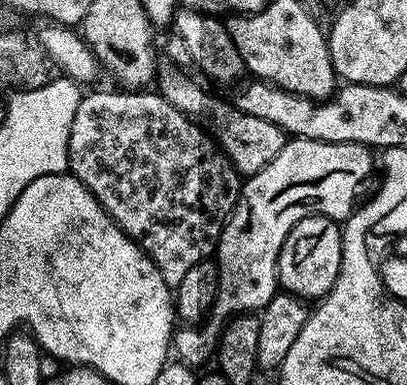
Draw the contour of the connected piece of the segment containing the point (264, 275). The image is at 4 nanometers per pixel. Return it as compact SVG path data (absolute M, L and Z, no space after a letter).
M291 138L281 148L281 152L277 152L277 157L269 163L265 164L265 168L261 168L261 172L250 175L242 183L239 199L235 205L235 211L227 217L227 223L225 228L221 232L219 237L219 245L217 247L217 261L219 264L219 291L217 292L217 300L215 306L211 309L210 317L206 319L202 324L187 324L182 328L176 329L173 335L173 354L178 361L184 362L185 365L192 368L199 368L202 362L212 361L213 355L216 353L219 344L219 335L225 325L225 320L230 320L241 314L250 314L252 312L262 312L265 308L265 304L269 304L269 300L273 300L273 296L280 289L279 284L279 253L281 248L285 244L285 240L289 236L289 232L293 232L293 228L301 220L305 220L309 216L314 214L320 214L326 218L333 219L334 222L342 223L351 215L352 210L356 209L357 201L355 197L359 194L359 189L363 186L363 181L371 174L371 154L373 154L372 147L362 146L361 144L353 144L352 142L346 142L345 144L333 144L332 142L322 142L321 140L309 140L308 138Z

